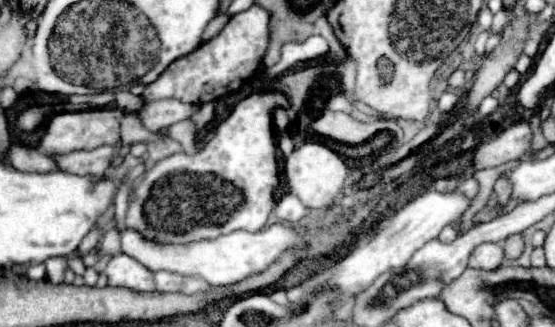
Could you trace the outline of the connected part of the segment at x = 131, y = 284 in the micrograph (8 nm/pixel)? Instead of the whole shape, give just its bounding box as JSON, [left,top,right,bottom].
[103,254,155,292]

